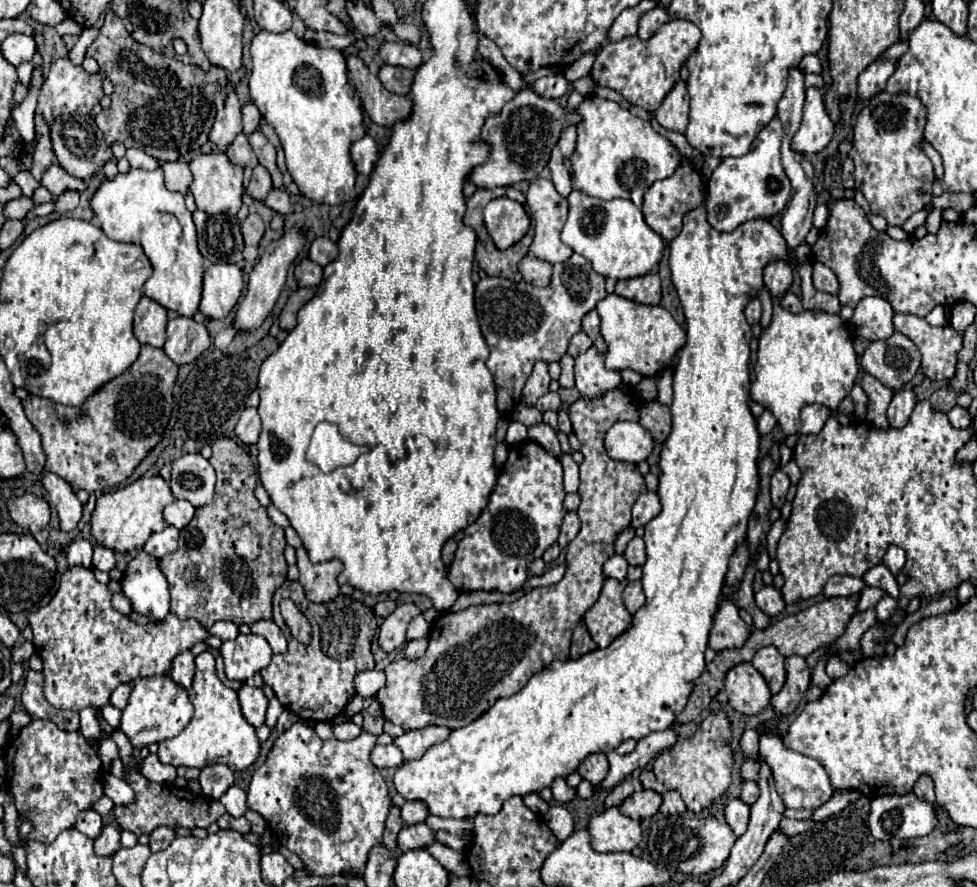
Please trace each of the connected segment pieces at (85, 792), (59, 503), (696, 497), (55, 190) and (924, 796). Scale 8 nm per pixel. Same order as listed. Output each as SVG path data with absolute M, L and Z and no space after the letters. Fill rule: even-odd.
M34 720L30 726L22 728L20 736L12 740L4 754L8 768L8 790L16 802L18 814L34 822L32 840L50 844L62 830L74 826L76 816L82 810L90 810L98 802L102 792L102 766L98 758L98 746L84 740L80 732L64 732L52 720Z
M42 472L38 476L38 480L42 482L42 486L48 492L48 502L58 512L60 530L62 532L74 530L78 526L80 518L82 518L82 504L76 498L76 494L72 492L72 488L68 488L68 484L64 480L60 480L60 476L56 476L52 472Z
M704 206L684 216L682 232L670 242L670 270L684 308L688 342L678 352L674 402L670 406L672 432L662 444L658 462L662 512L644 528L646 564L642 566L642 586L646 604L634 614L632 628L618 636L608 648L588 652L588 656L580 656L580 660L552 662L542 672L534 674L518 694L496 700L478 720L452 730L444 742L434 744L422 758L400 764L394 774L394 786L406 802L424 802L428 812L440 818L496 814L510 796L524 796L548 788L556 776L566 778L572 774L588 754L610 752L628 738L640 740L654 730L666 730L684 710L694 688L692 682L700 678L706 668L704 652L708 648L708 632L722 596L728 560L748 538L748 518L760 492L760 434L748 404L748 344L752 332L744 318L744 306L762 288L764 264L776 258L790 262L784 238L768 220L750 220L740 224L734 232L724 234L708 224Z
M52 164L50 170L44 174L42 186L48 188L52 196L60 196L60 194L64 194L66 190L76 190L76 192L84 192L84 190L86 190L84 180L70 176L70 174L68 174L62 166L58 166L58 164Z
M920 776L916 788L914 788L914 794L920 798L920 800L926 800L930 802L932 806L936 806L936 796L934 796L934 788L932 788L932 780L928 780L928 776Z

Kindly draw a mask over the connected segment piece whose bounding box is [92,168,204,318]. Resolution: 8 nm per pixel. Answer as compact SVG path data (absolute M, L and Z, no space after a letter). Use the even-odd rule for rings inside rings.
M130 170L128 174L118 174L112 182L106 180L94 194L92 208L108 238L144 248L154 270L154 276L142 286L144 296L156 300L166 310L192 318L200 304L204 258L196 244L196 226L184 206L184 196L164 186L162 170Z

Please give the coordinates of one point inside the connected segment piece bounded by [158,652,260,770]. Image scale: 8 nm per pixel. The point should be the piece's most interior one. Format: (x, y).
(217, 734)

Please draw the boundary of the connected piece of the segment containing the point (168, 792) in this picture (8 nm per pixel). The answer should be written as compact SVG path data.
M126 770L126 782L132 786L132 790L136 792L136 804L132 806L116 806L114 814L116 814L116 822L122 830L134 832L136 836L140 834L150 834L154 828L158 826L168 826L168 828L208 828L210 824L214 824L218 820L218 816L222 816L226 810L218 800L212 800L208 796L196 794L188 788L178 788L178 786L162 786L162 784L154 784L148 782L144 776L140 776L138 772Z

